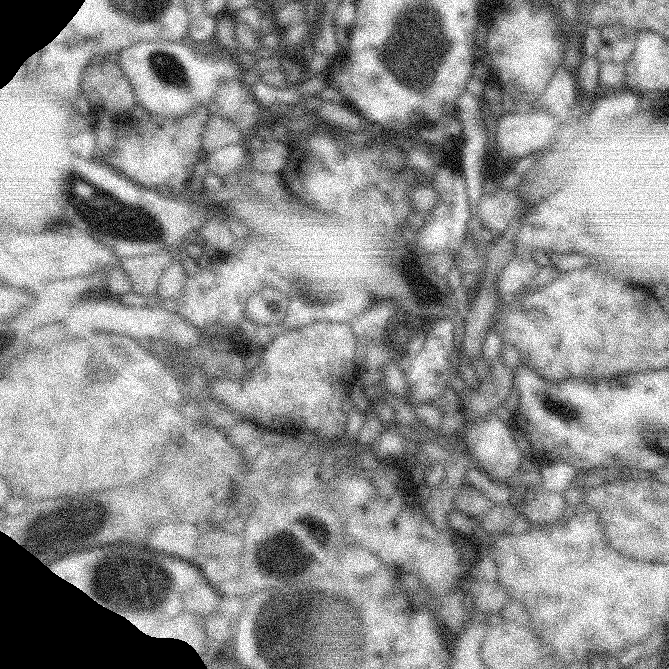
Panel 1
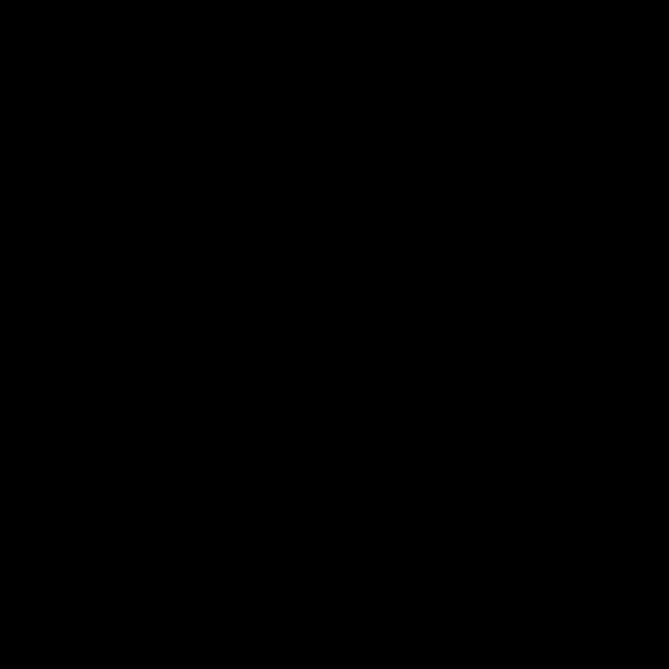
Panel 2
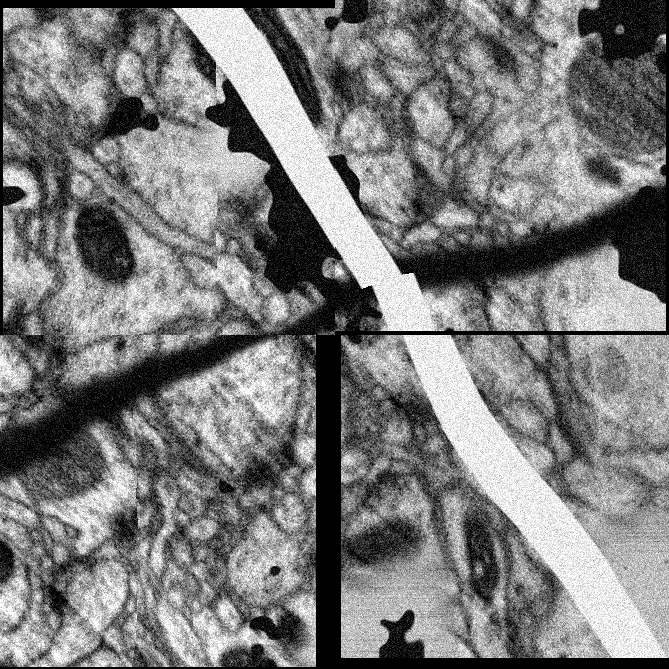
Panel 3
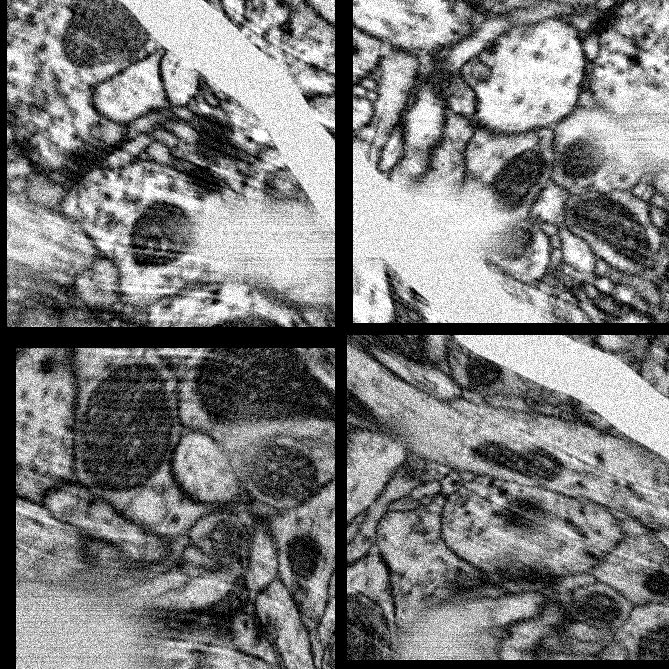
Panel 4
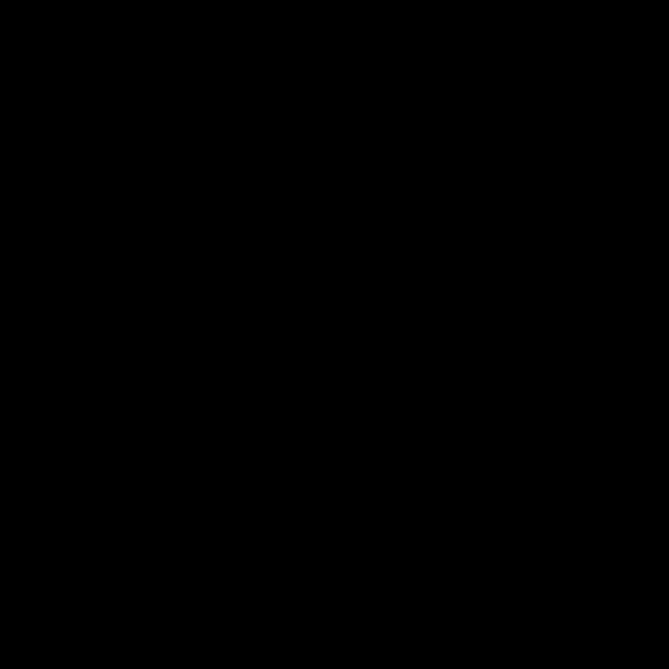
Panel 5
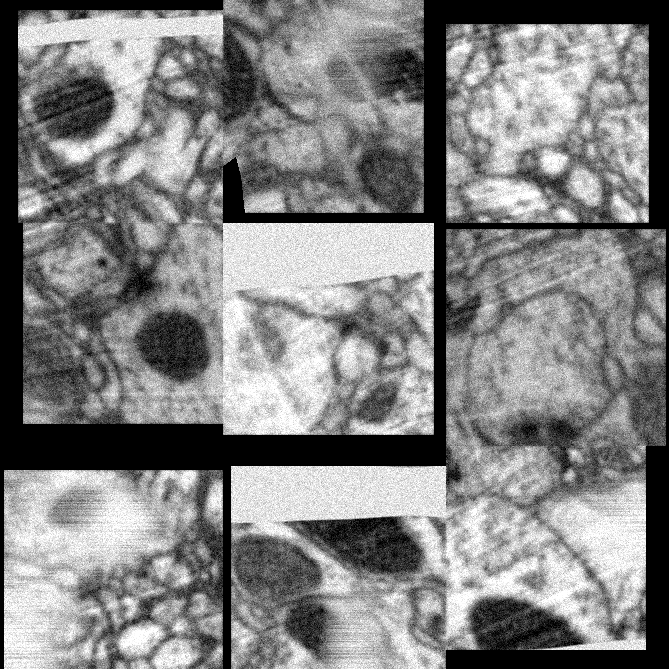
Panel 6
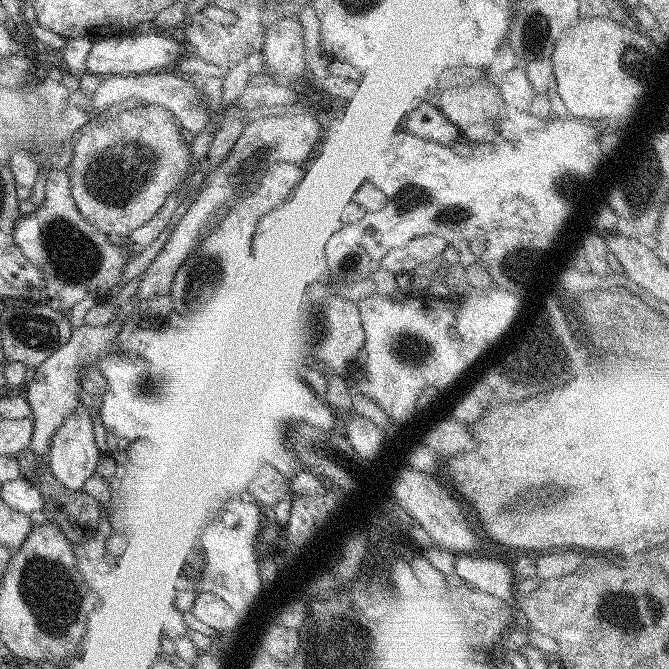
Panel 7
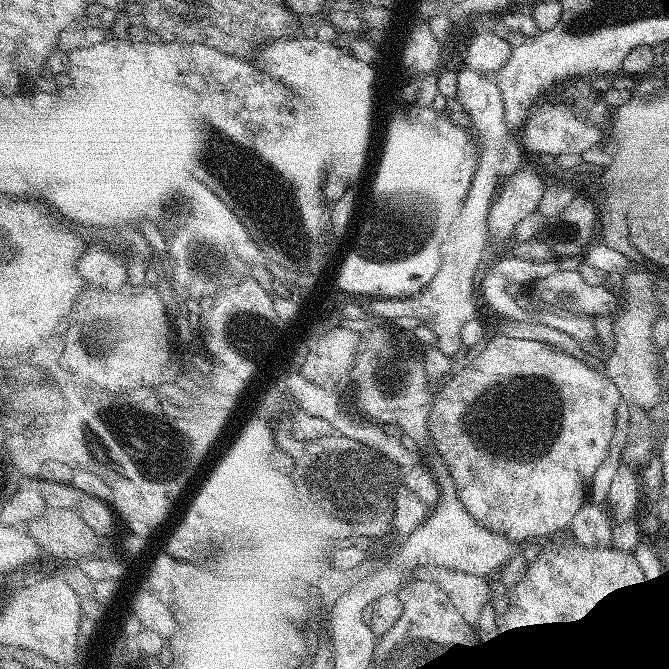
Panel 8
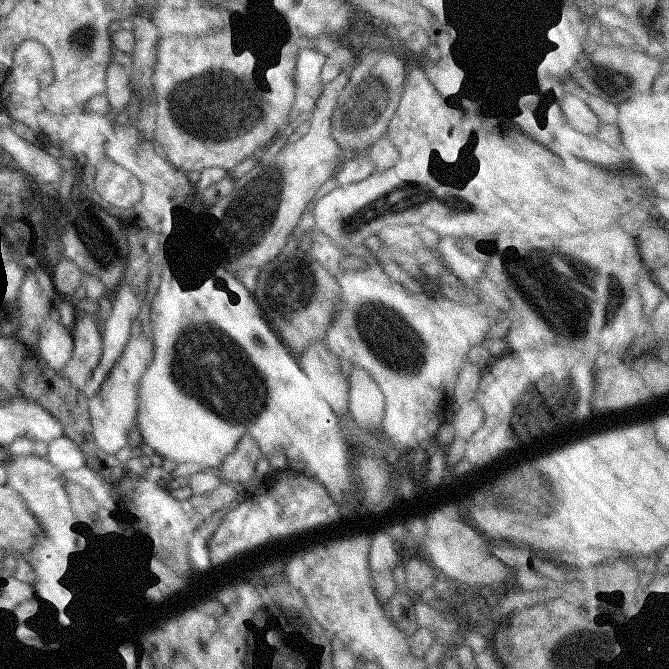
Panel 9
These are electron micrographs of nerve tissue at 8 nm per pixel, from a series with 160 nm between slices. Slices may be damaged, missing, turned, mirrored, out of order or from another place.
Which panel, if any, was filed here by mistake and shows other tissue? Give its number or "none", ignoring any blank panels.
4

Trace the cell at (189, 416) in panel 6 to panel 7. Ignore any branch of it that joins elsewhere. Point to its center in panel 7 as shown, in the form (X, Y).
(126, 167)

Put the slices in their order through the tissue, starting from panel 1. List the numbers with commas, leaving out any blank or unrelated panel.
1, 3, 6, 8, 9, 7

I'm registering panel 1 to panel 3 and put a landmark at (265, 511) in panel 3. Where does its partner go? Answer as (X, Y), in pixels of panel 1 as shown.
(234, 118)

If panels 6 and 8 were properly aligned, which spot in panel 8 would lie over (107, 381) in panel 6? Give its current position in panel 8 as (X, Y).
(443, 485)

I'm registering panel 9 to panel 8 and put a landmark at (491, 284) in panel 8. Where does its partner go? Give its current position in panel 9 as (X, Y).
(157, 243)

